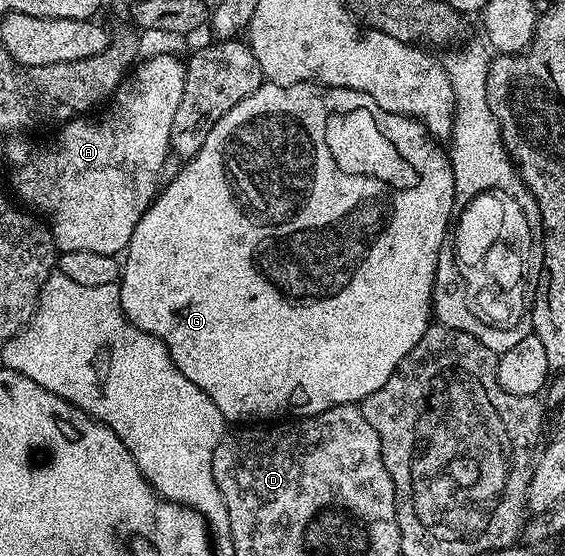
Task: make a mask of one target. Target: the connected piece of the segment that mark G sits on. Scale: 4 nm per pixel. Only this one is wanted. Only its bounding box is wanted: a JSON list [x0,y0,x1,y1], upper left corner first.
[119,81,453,423]

